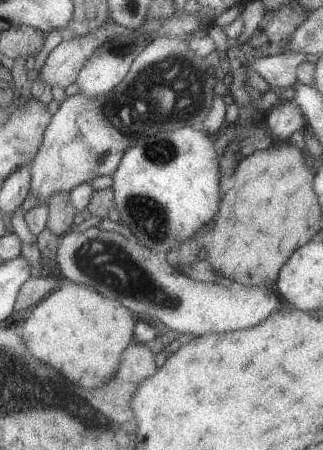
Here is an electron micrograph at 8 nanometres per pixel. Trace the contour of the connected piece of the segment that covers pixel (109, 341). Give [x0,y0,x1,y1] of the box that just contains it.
[17,280,135,389]

